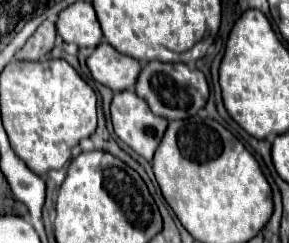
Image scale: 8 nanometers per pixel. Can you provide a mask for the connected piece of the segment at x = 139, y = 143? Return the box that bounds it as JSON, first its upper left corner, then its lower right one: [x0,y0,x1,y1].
[111,90,167,162]

